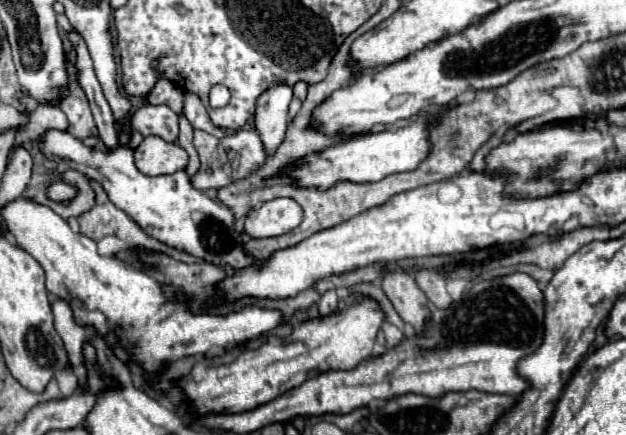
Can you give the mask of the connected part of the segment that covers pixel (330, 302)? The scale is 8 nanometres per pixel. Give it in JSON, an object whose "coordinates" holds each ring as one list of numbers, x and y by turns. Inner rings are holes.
{"coordinates":[[327,291,317,305,319,305,319,315,321,317,331,315,337,309,337,293,335,291]]}

